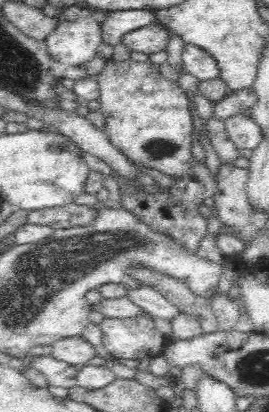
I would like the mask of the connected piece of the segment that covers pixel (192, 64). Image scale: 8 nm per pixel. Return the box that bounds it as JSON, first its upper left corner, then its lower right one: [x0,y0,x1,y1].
[182,44,221,82]

